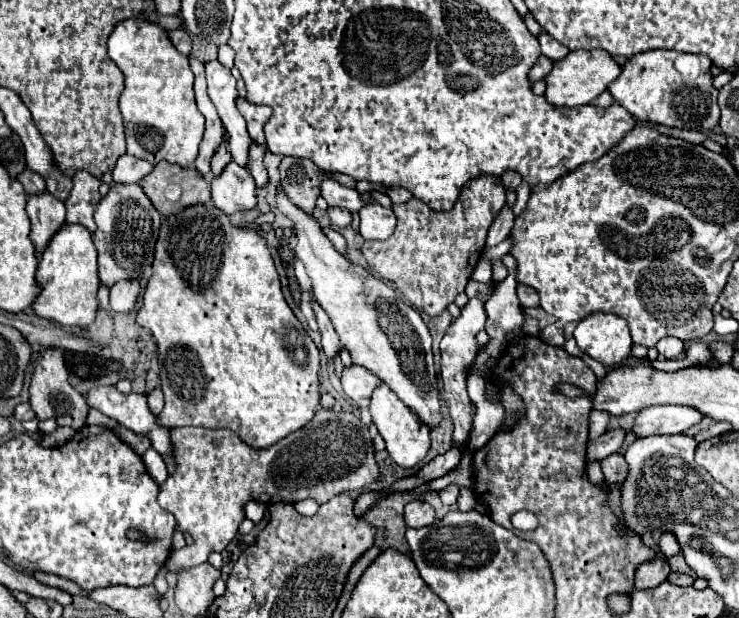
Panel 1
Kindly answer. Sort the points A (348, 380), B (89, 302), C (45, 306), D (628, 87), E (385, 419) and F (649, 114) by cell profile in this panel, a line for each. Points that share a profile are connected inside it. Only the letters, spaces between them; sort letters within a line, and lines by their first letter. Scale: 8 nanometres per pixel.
A
B C
D F
E

